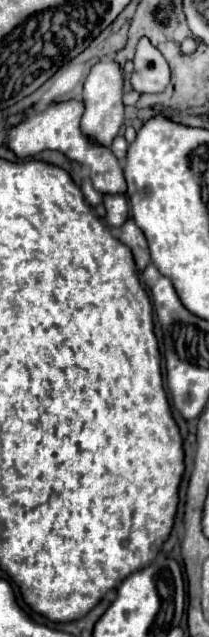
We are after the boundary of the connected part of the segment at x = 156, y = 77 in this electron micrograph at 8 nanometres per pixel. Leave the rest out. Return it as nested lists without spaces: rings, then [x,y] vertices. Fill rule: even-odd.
[[[142,37],[136,45],[134,55],[134,73],[132,73],[132,87],[138,93],[160,93],[168,85],[170,67],[162,53],[152,47],[152,43]]]

